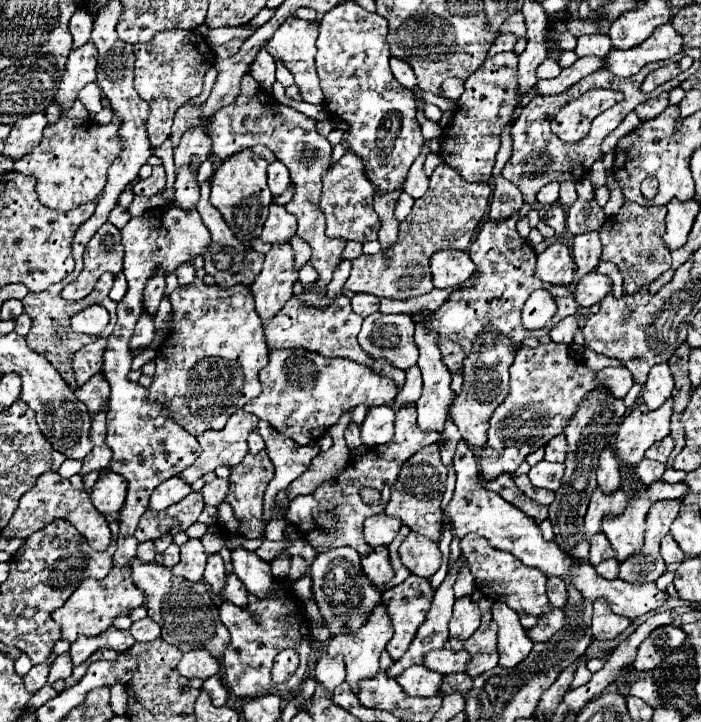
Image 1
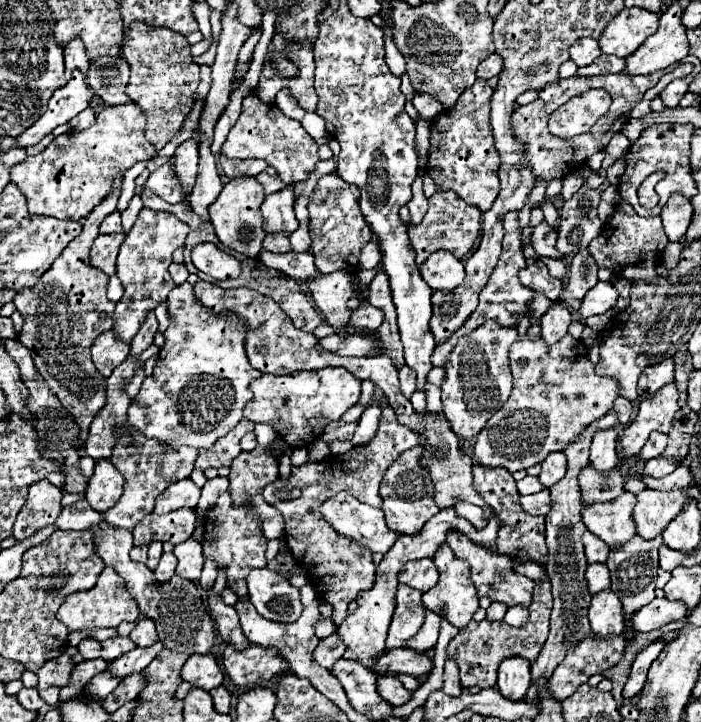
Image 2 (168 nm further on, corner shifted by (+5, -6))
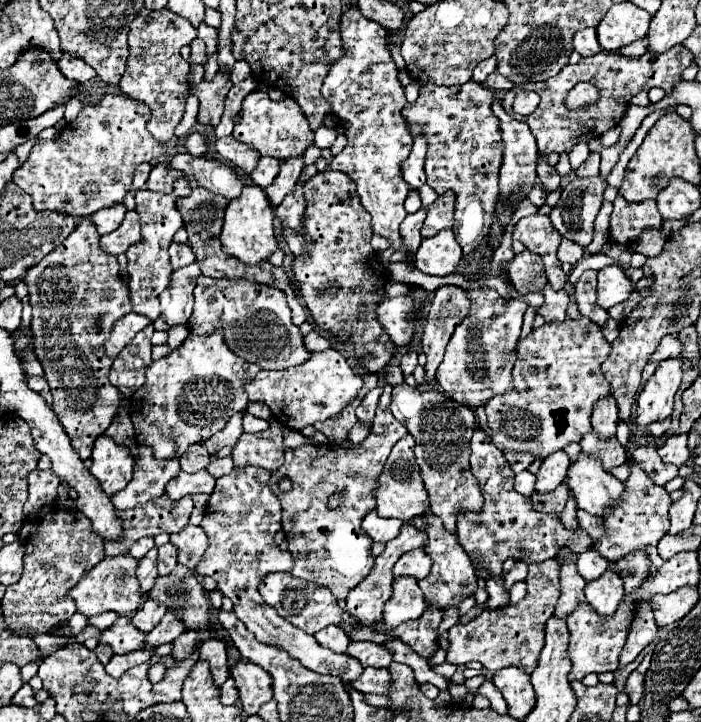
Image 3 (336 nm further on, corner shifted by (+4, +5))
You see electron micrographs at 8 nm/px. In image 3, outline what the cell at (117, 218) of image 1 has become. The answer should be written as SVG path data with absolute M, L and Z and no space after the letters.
M117 204L117 206L111 206L111 208L103 210L103 212L95 212L95 216L91 216L91 222L95 224L97 234L103 236L103 234L109 234L115 228L119 228L125 214L127 214L127 208L123 204Z

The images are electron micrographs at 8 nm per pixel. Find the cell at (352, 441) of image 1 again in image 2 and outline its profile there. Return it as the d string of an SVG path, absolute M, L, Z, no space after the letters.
M334 421L330 423L324 433L322 433L322 441L330 443L330 441L350 441L352 435L354 435L354 429L356 429L356 423L344 423L344 421Z

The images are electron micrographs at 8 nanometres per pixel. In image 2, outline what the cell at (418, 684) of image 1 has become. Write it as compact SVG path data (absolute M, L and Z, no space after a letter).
M380 675L378 677L378 693L392 705L404 705L412 699L412 691L408 691L396 677Z

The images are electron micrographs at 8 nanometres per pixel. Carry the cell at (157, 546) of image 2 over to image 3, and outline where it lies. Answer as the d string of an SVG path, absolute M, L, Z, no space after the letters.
M153 548L145 558L139 560L139 566L137 566L137 580L139 580L139 586L141 586L141 596L145 596L155 580L157 580L157 550Z

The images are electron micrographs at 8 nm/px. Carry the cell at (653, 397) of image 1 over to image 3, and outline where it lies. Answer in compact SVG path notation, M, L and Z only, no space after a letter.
M665 336L665 338L661 340L661 344L657 346L657 350L651 354L651 358L649 358L649 362L647 362L645 370L643 370L643 380L647 380L649 376L653 376L655 368L657 368L657 364L659 364L661 360L679 356L681 352L683 352L683 346L681 346L681 342L677 340L677 336Z

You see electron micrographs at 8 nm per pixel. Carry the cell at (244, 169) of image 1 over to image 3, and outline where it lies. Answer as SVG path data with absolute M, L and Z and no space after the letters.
M245 186L241 196L237 200L231 200L225 210L225 222L221 230L221 244L223 252L237 258L239 262L247 266L255 266L263 260L269 260L269 256L277 250L277 238L273 232L273 208L265 196L265 192L259 186Z

